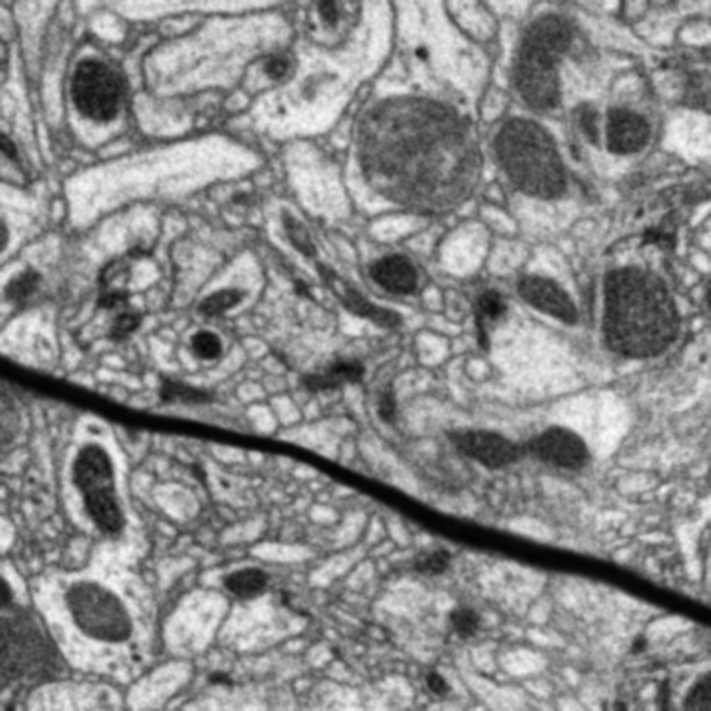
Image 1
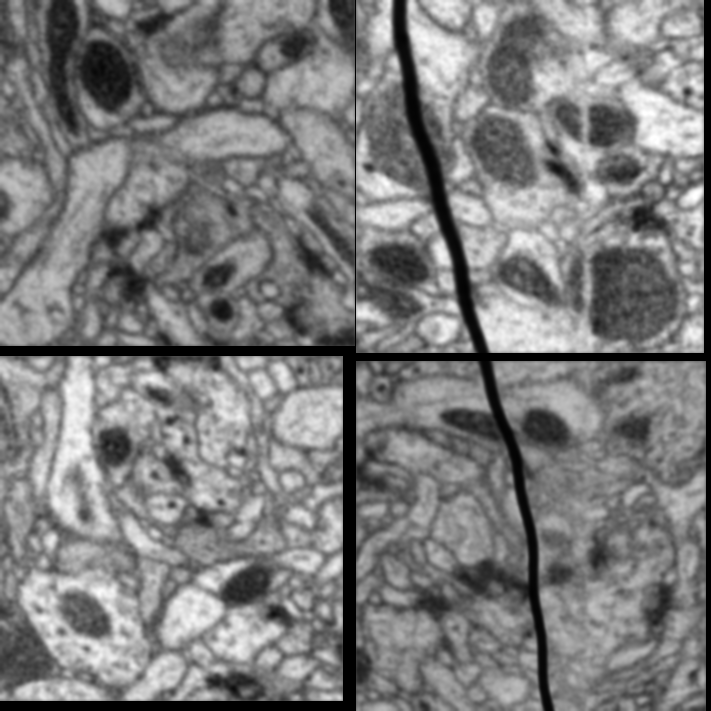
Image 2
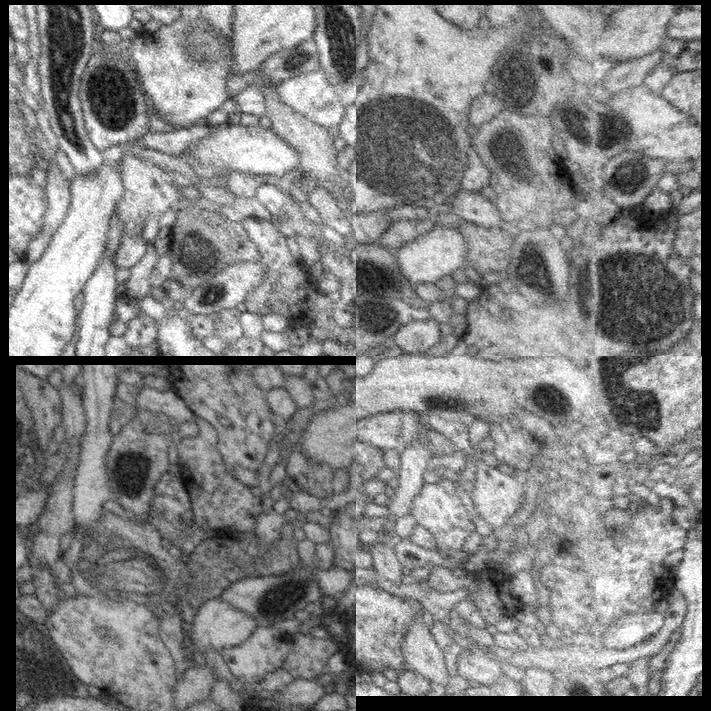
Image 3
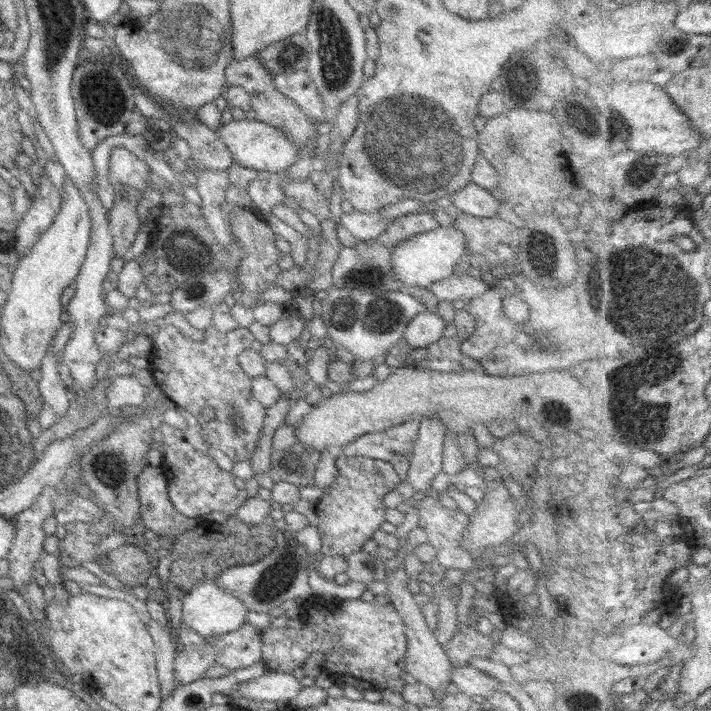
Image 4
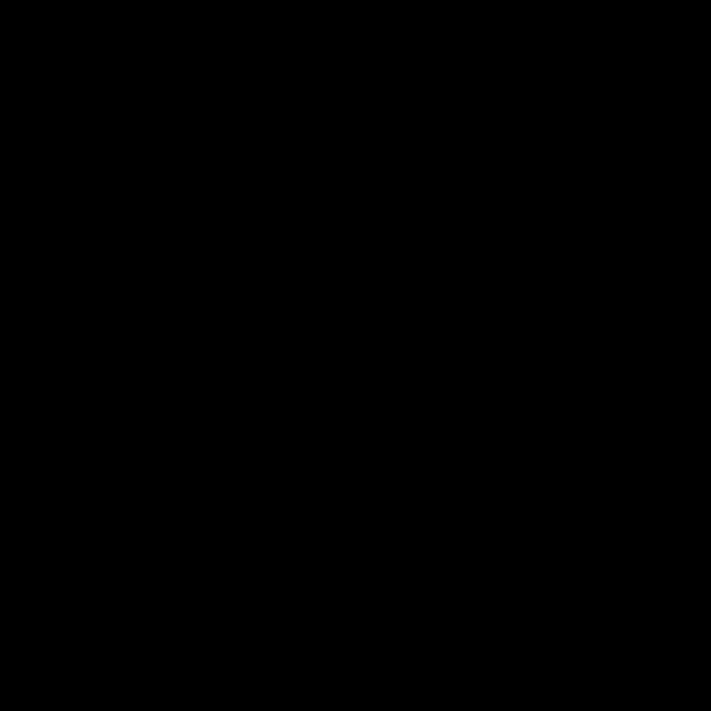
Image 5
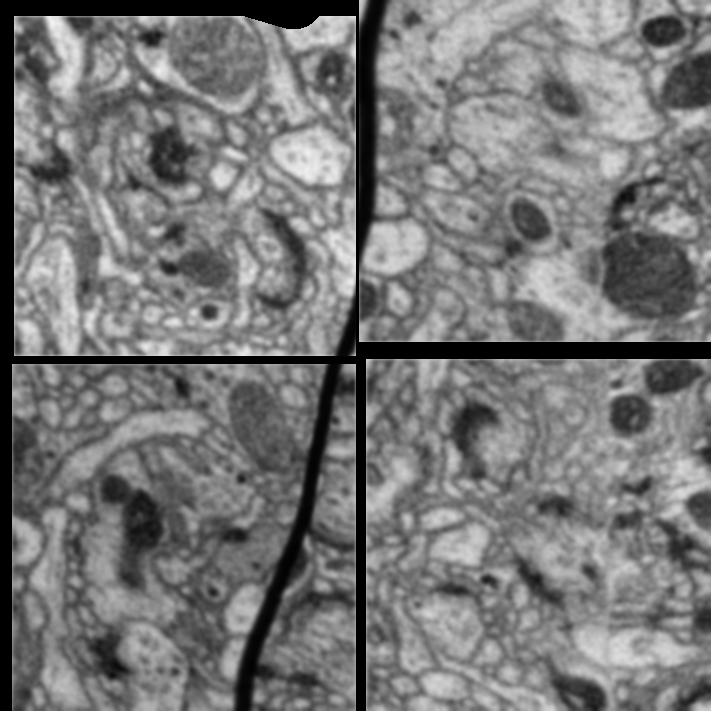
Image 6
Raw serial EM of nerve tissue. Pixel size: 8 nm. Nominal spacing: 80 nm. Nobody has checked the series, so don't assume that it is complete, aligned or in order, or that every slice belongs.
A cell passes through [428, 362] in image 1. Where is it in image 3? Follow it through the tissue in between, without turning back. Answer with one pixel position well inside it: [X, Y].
[417, 337]

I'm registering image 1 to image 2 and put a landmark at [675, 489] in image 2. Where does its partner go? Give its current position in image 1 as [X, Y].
[682, 507]

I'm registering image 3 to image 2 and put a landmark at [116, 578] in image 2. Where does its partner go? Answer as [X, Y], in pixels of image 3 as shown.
[139, 599]

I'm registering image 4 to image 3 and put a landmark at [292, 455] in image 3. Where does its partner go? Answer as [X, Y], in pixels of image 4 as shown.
[277, 446]

